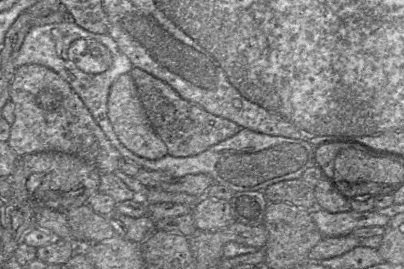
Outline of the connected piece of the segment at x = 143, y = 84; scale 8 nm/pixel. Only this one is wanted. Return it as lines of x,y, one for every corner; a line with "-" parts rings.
133,67
129,74
137,87
147,118
155,133
165,143
168,155
174,157
198,155
242,129
233,121
209,113
197,104
181,98
167,83
140,68

